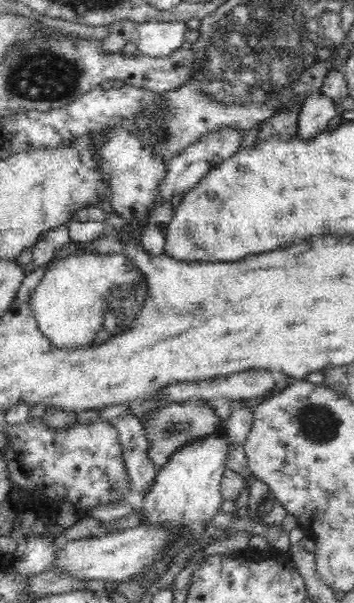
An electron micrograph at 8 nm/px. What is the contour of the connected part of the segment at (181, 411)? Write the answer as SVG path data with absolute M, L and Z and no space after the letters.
M167 402L162 408L145 413L142 419L146 425L144 432L149 442L147 455L158 470L165 467L165 463L169 461L171 455L179 451L181 447L225 430L223 420L219 418L217 410L207 402L197 403L197 405L186 405L185 402Z

